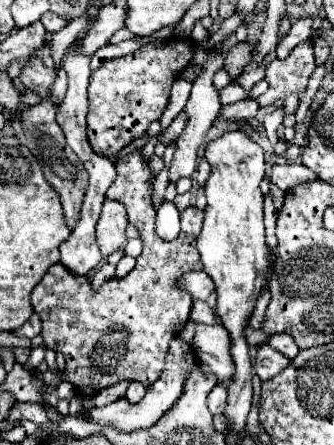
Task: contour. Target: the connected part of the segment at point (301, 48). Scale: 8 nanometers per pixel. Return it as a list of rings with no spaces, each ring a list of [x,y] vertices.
[[[308,38],[306,42],[300,42],[290,52],[288,58],[284,60],[274,58],[266,66],[266,82],[270,84],[270,88],[266,94],[258,98],[258,106],[266,108],[276,100],[288,98],[290,94],[296,94],[298,98],[302,98],[314,70],[316,70],[314,46],[312,46],[312,40]]]

